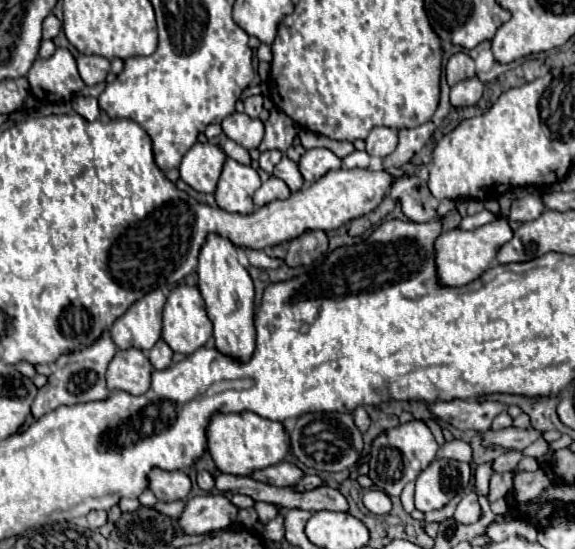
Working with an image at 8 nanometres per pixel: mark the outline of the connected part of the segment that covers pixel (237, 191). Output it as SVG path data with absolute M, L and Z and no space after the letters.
M228 158L214 192L216 204L226 212L252 214L254 212L252 196L258 188L260 188L258 172L252 166L244 166Z

